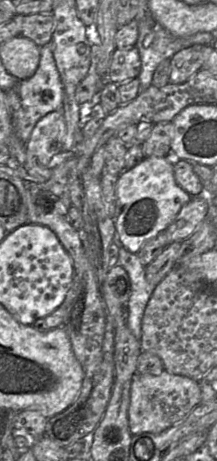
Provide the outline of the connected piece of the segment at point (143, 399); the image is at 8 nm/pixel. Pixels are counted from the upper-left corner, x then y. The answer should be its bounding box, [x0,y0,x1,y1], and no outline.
[128,370,201,435]

